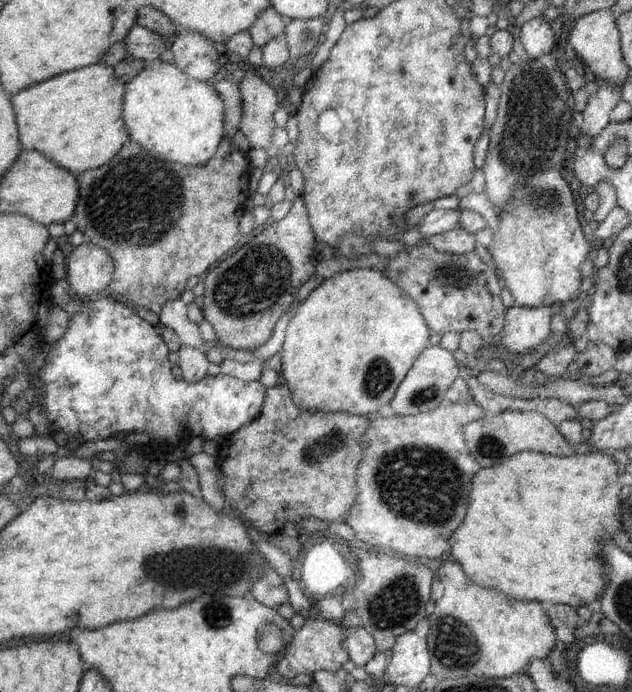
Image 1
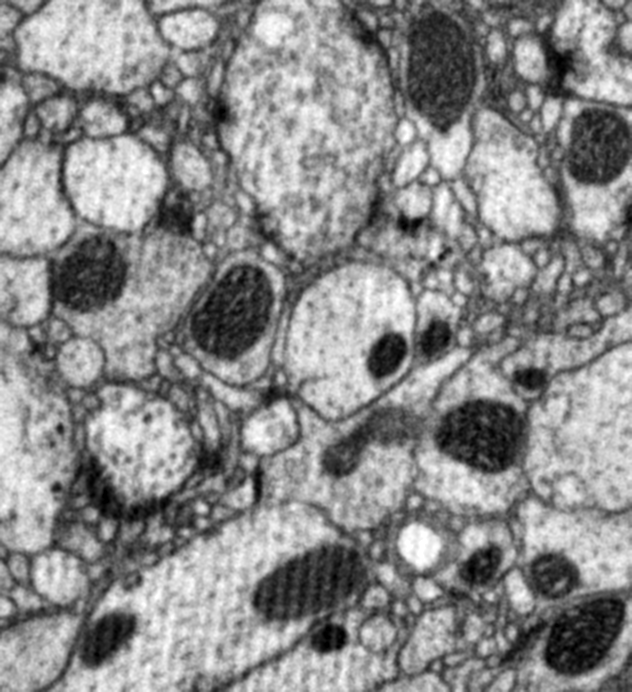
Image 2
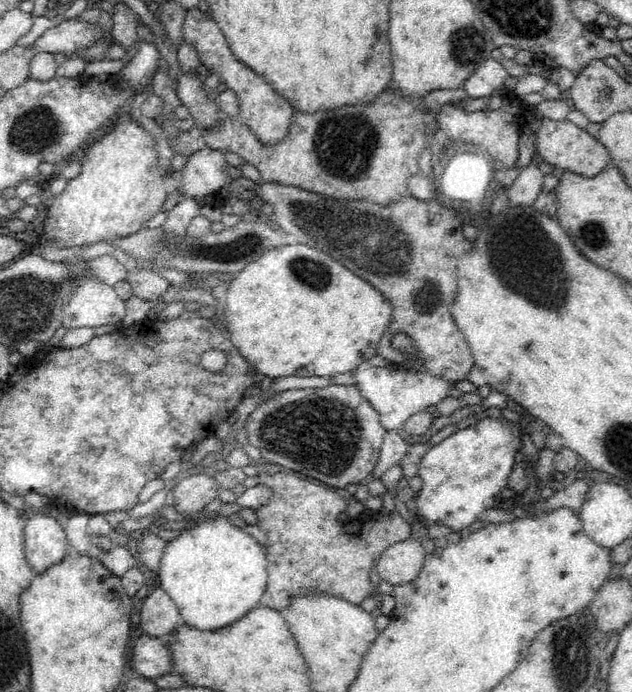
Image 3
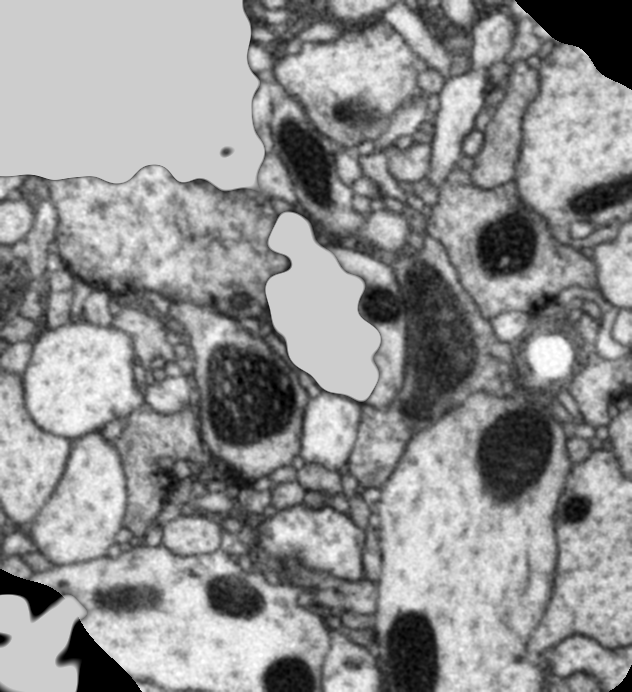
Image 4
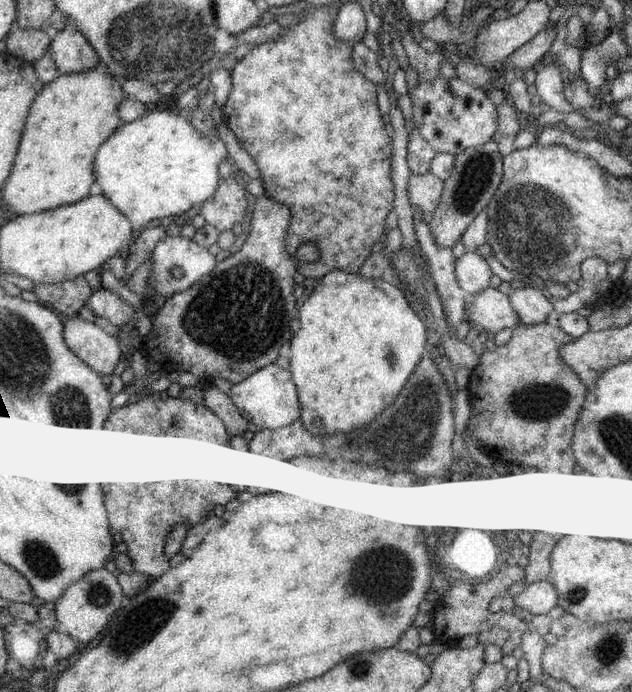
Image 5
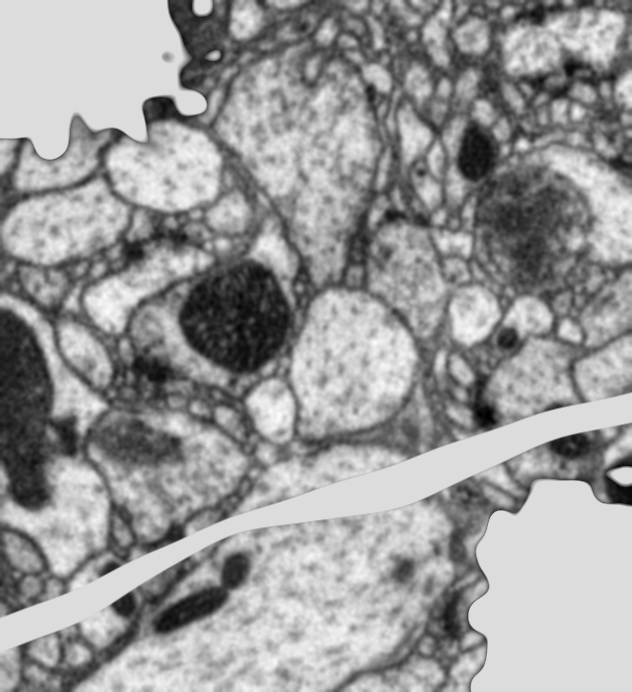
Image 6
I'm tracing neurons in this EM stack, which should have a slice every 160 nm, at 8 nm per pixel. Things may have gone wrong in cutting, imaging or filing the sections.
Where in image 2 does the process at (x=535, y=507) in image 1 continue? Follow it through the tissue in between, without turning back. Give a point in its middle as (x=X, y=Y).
(x=612, y=435)

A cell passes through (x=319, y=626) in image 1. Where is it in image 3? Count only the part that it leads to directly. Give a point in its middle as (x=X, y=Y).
(x=564, y=145)

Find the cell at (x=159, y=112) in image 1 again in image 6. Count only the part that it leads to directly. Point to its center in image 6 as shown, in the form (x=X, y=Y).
(x=166, y=167)

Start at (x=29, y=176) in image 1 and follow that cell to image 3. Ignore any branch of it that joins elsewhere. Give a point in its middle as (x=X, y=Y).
(x=332, y=634)

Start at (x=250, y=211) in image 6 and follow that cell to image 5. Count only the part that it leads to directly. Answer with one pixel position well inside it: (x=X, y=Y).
(x=227, y=209)

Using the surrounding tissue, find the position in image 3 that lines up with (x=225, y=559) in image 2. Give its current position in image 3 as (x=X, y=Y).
(x=546, y=372)

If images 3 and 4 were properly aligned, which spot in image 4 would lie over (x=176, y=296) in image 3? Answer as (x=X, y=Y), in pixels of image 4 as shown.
(x=278, y=202)

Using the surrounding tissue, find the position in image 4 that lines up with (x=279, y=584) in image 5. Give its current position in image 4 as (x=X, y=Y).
(x=472, y=519)

